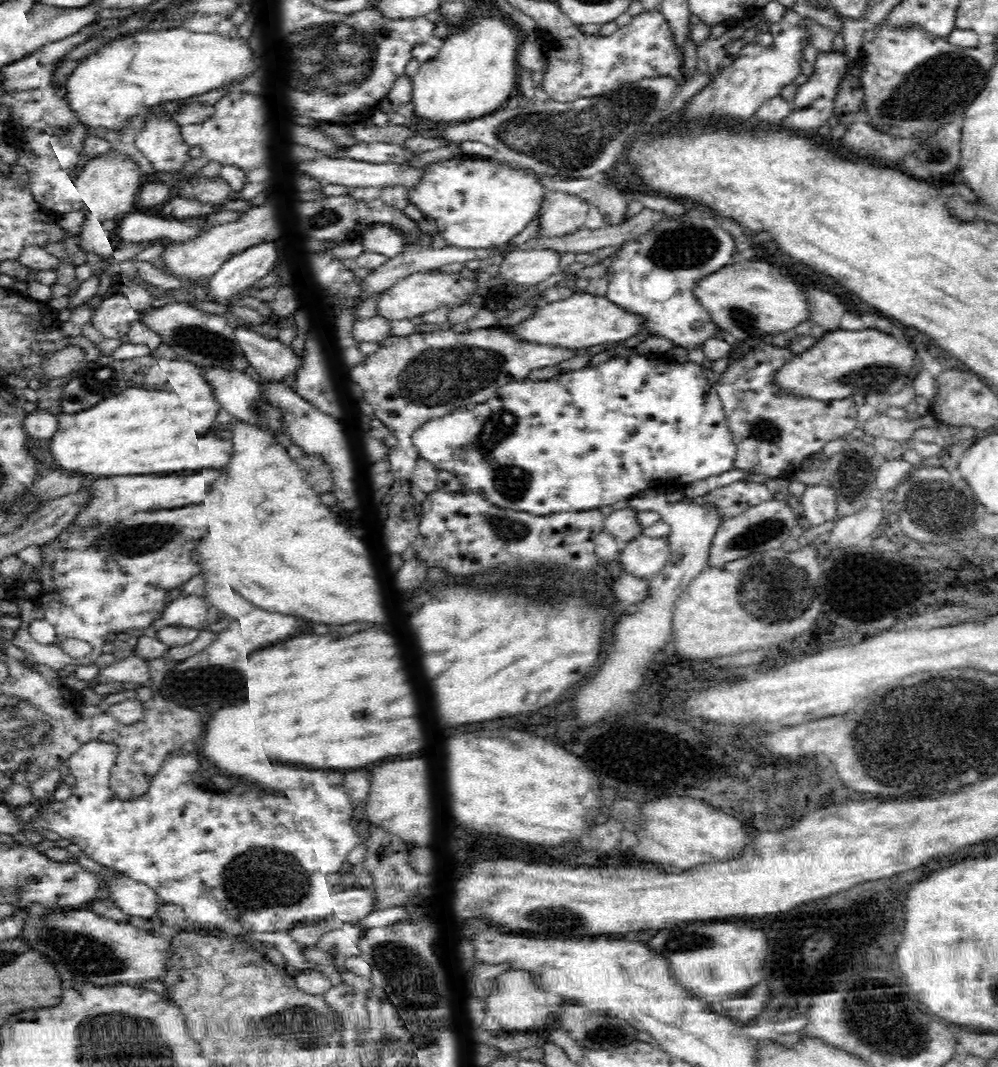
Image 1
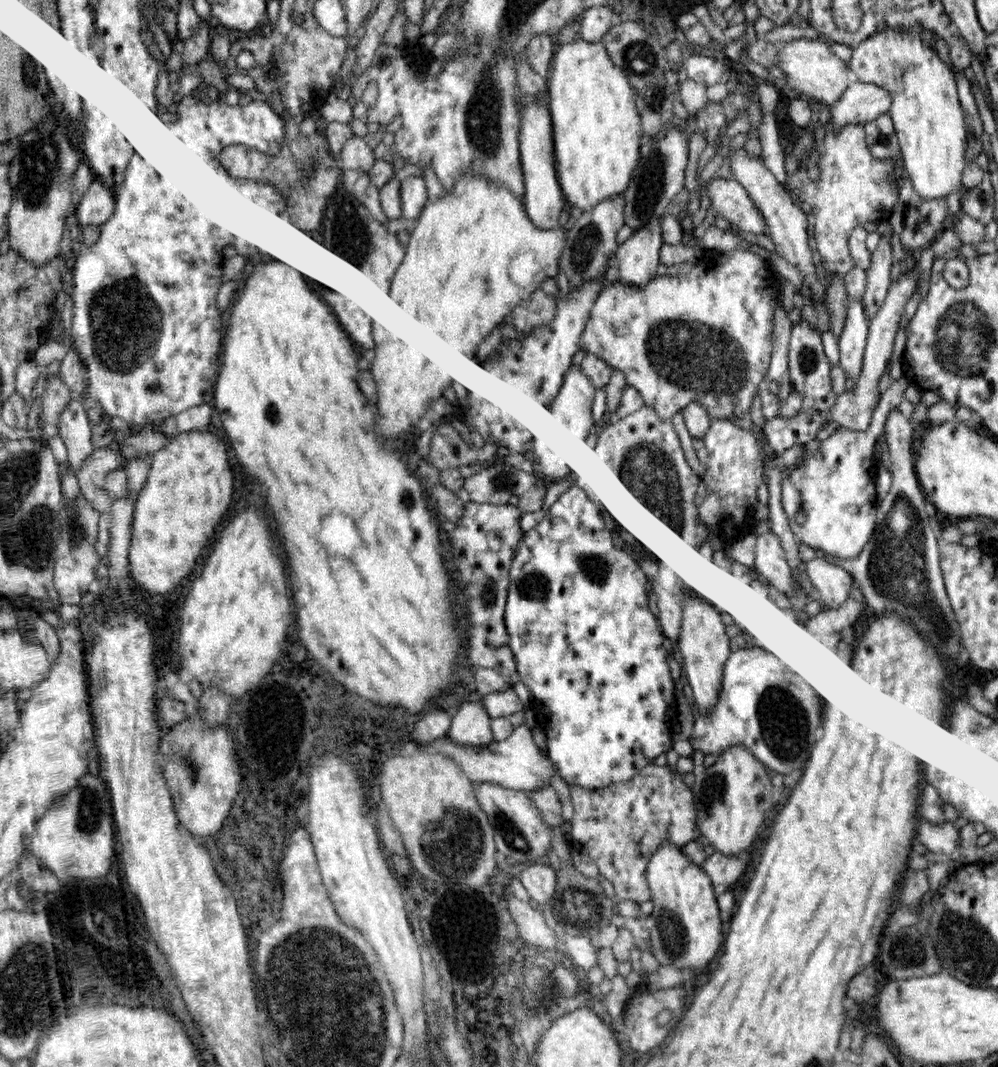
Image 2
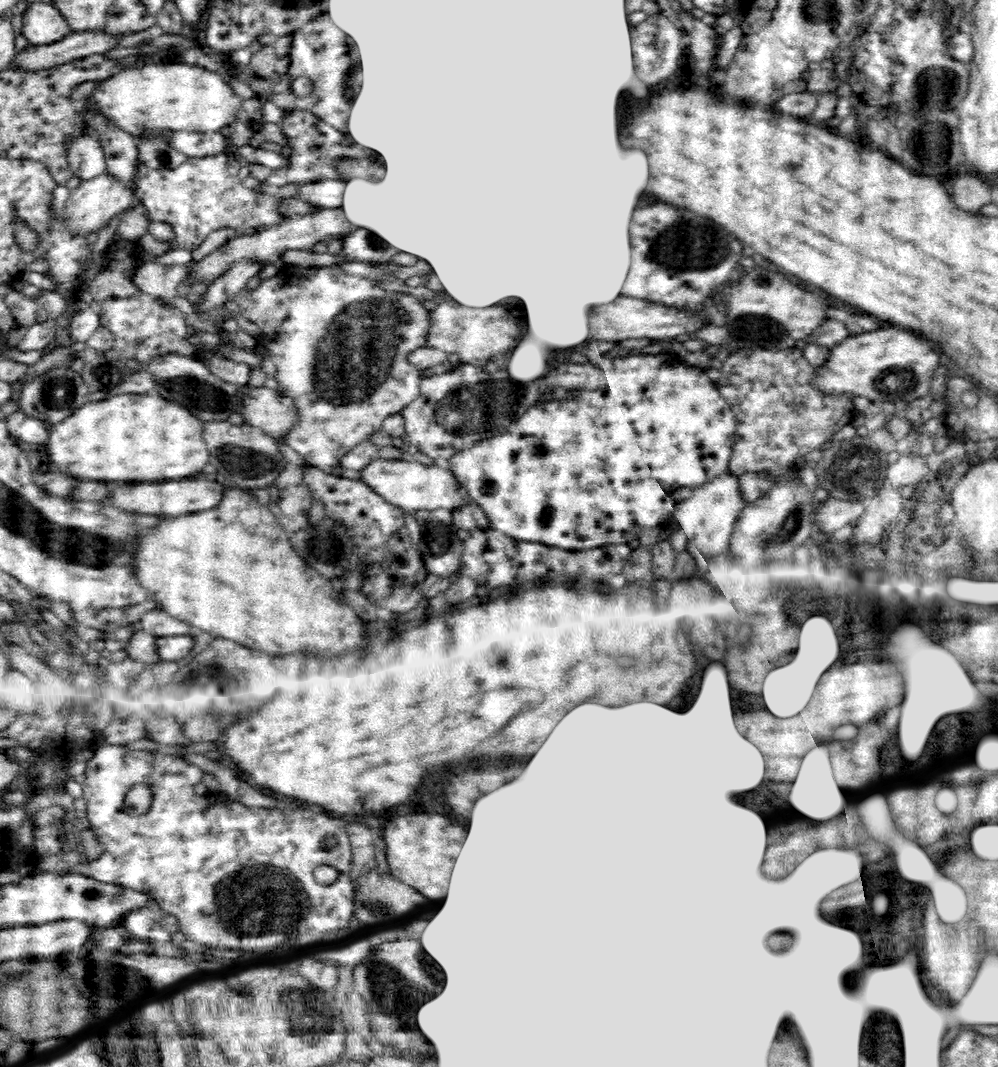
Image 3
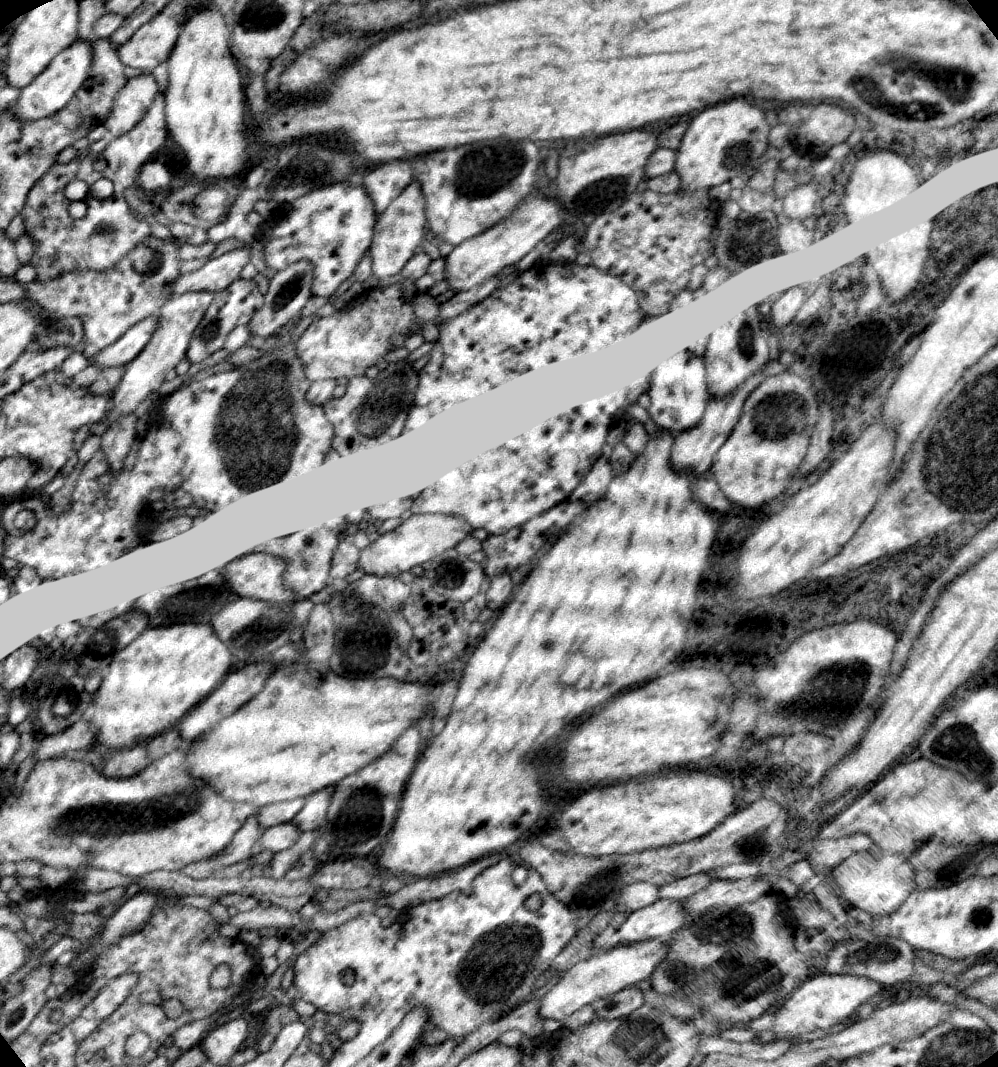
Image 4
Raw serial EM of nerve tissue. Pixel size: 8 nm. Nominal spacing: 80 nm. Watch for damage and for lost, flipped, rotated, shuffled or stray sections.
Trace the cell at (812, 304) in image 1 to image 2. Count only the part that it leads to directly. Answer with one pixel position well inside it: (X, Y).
(723, 870)

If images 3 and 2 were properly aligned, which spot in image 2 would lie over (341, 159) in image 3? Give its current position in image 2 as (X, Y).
(891, 322)

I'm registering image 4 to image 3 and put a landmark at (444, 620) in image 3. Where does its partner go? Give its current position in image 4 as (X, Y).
(501, 632)

